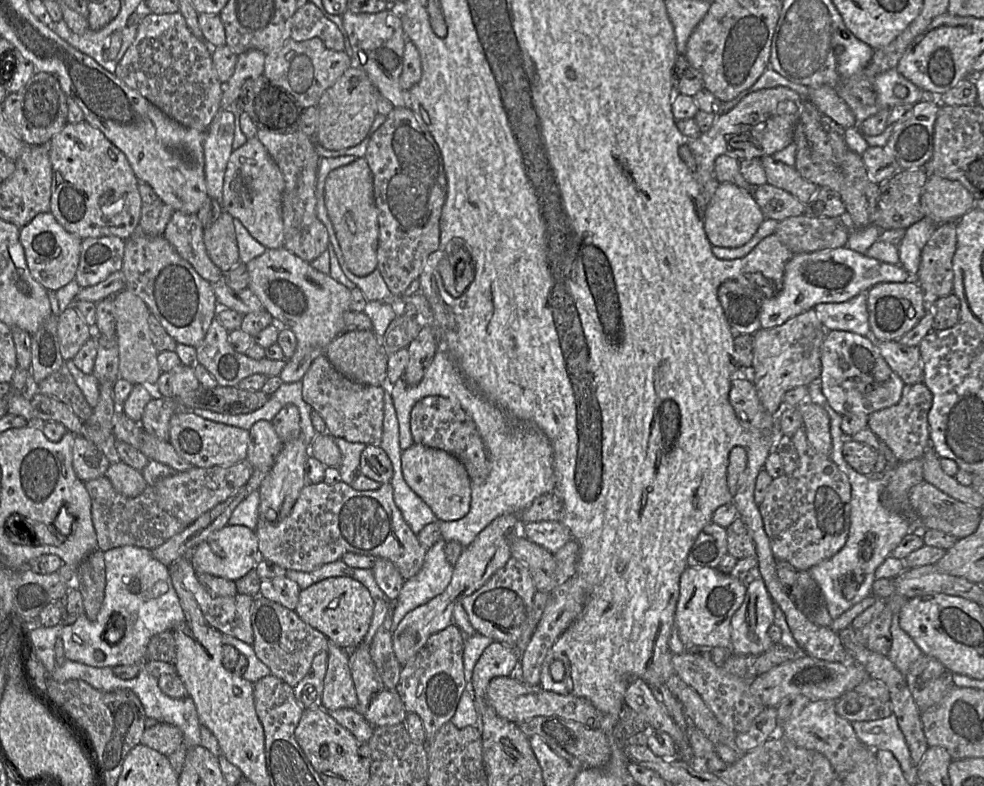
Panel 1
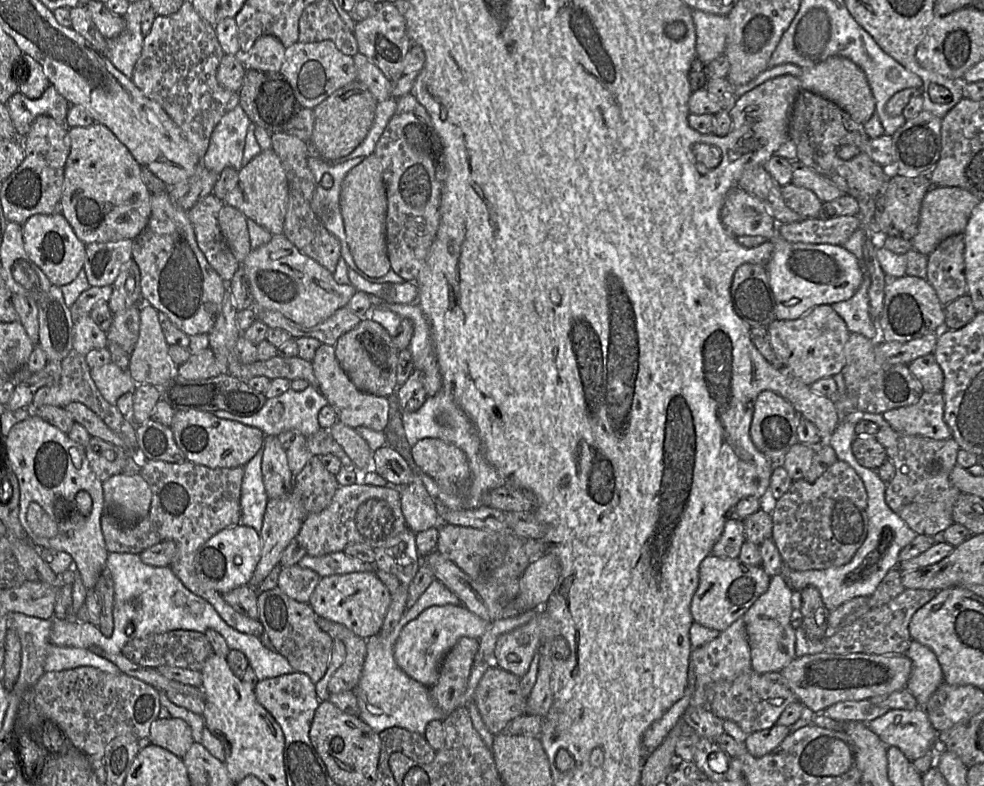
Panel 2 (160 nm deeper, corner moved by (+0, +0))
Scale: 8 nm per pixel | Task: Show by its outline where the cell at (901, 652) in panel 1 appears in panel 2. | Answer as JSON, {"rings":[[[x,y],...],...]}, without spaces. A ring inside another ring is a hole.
{"rings":[[[912,640],[905,655],[912,662],[906,688],[924,707],[931,695],[944,683],[944,675],[936,655],[926,646]]]}

